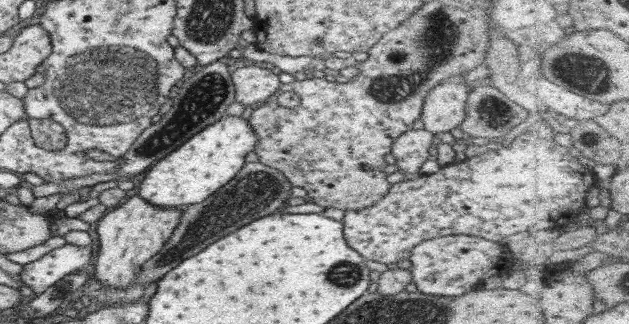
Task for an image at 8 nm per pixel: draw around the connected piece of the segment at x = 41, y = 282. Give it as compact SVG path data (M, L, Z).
M65 243L53 248L37 260L23 265L19 278L24 286L31 289L32 296L42 294L67 274L83 270L91 260L90 250L91 244L73 246L73 244Z

